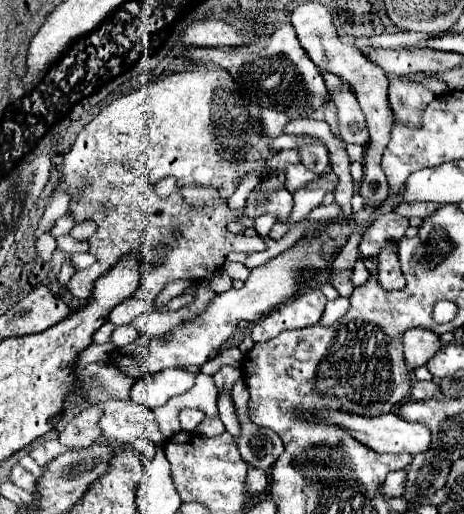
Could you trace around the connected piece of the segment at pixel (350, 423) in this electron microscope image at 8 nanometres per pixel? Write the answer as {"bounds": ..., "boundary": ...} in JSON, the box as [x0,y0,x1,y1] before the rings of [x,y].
{"bounds":[320,411,432,457],"boundary":[[[322,411],[320,419],[328,421],[328,423],[336,423],[338,427],[346,429],[354,439],[358,439],[360,443],[368,445],[370,449],[374,449],[378,453],[410,453],[414,457],[418,453],[426,453],[426,449],[430,449],[430,441],[432,441],[432,433],[430,433],[430,429],[426,429],[426,425],[408,423],[394,413],[380,415],[380,417],[360,417],[360,415],[352,415],[352,413],[344,413],[344,411]]]}

